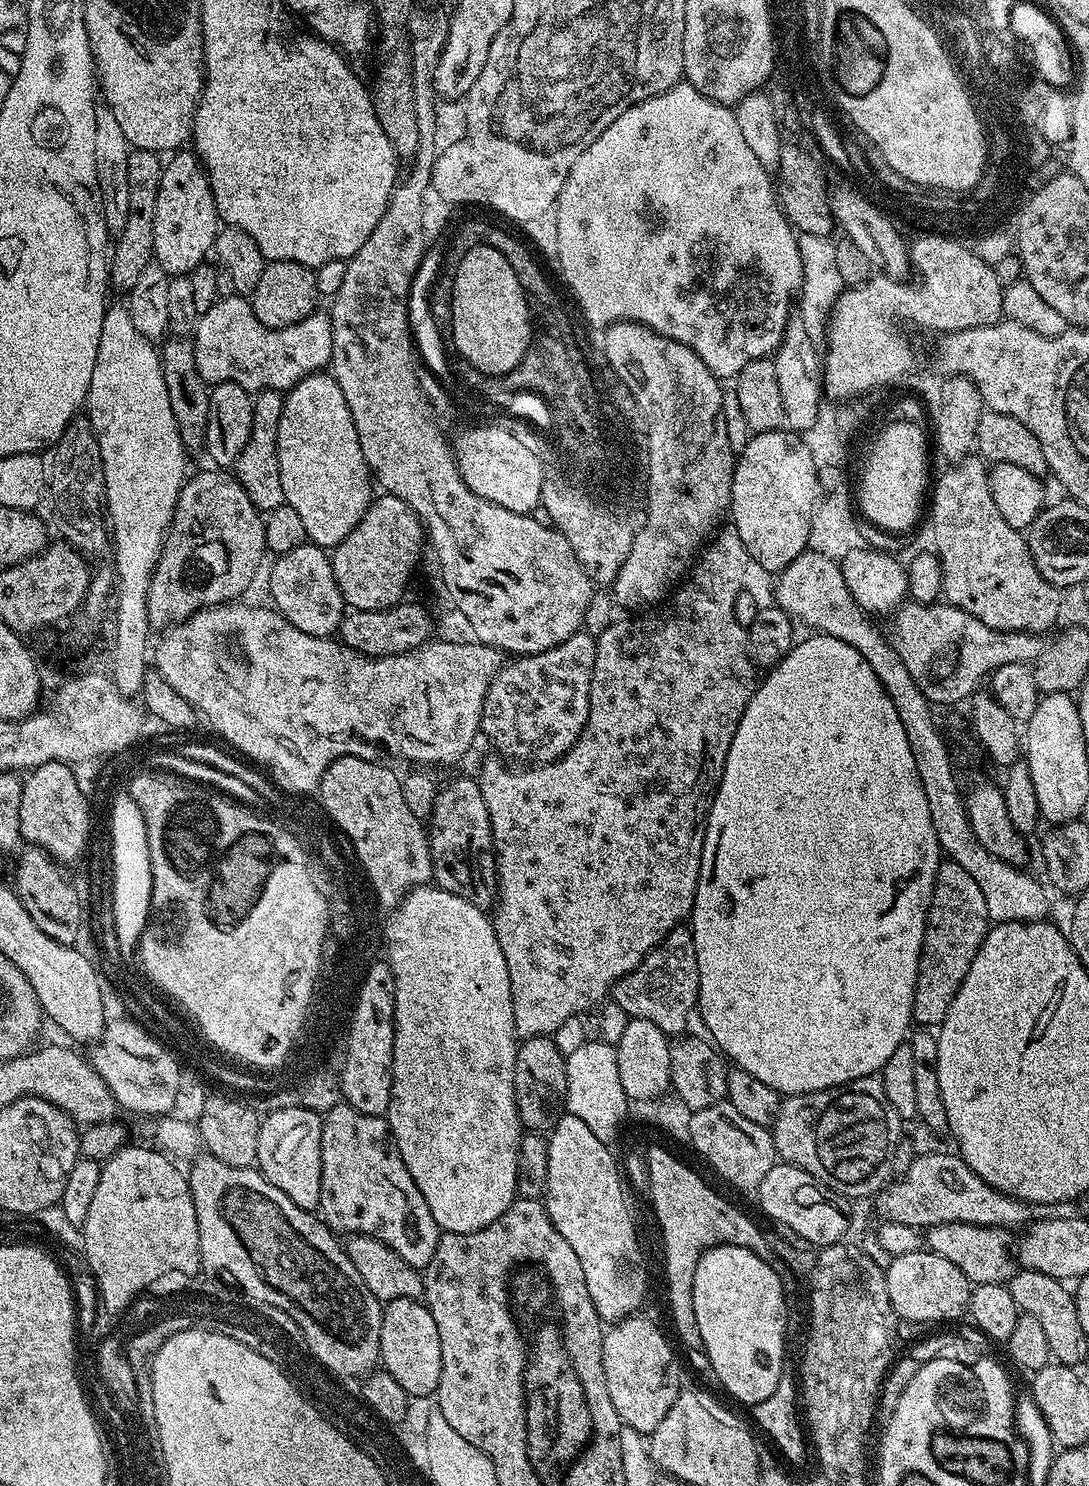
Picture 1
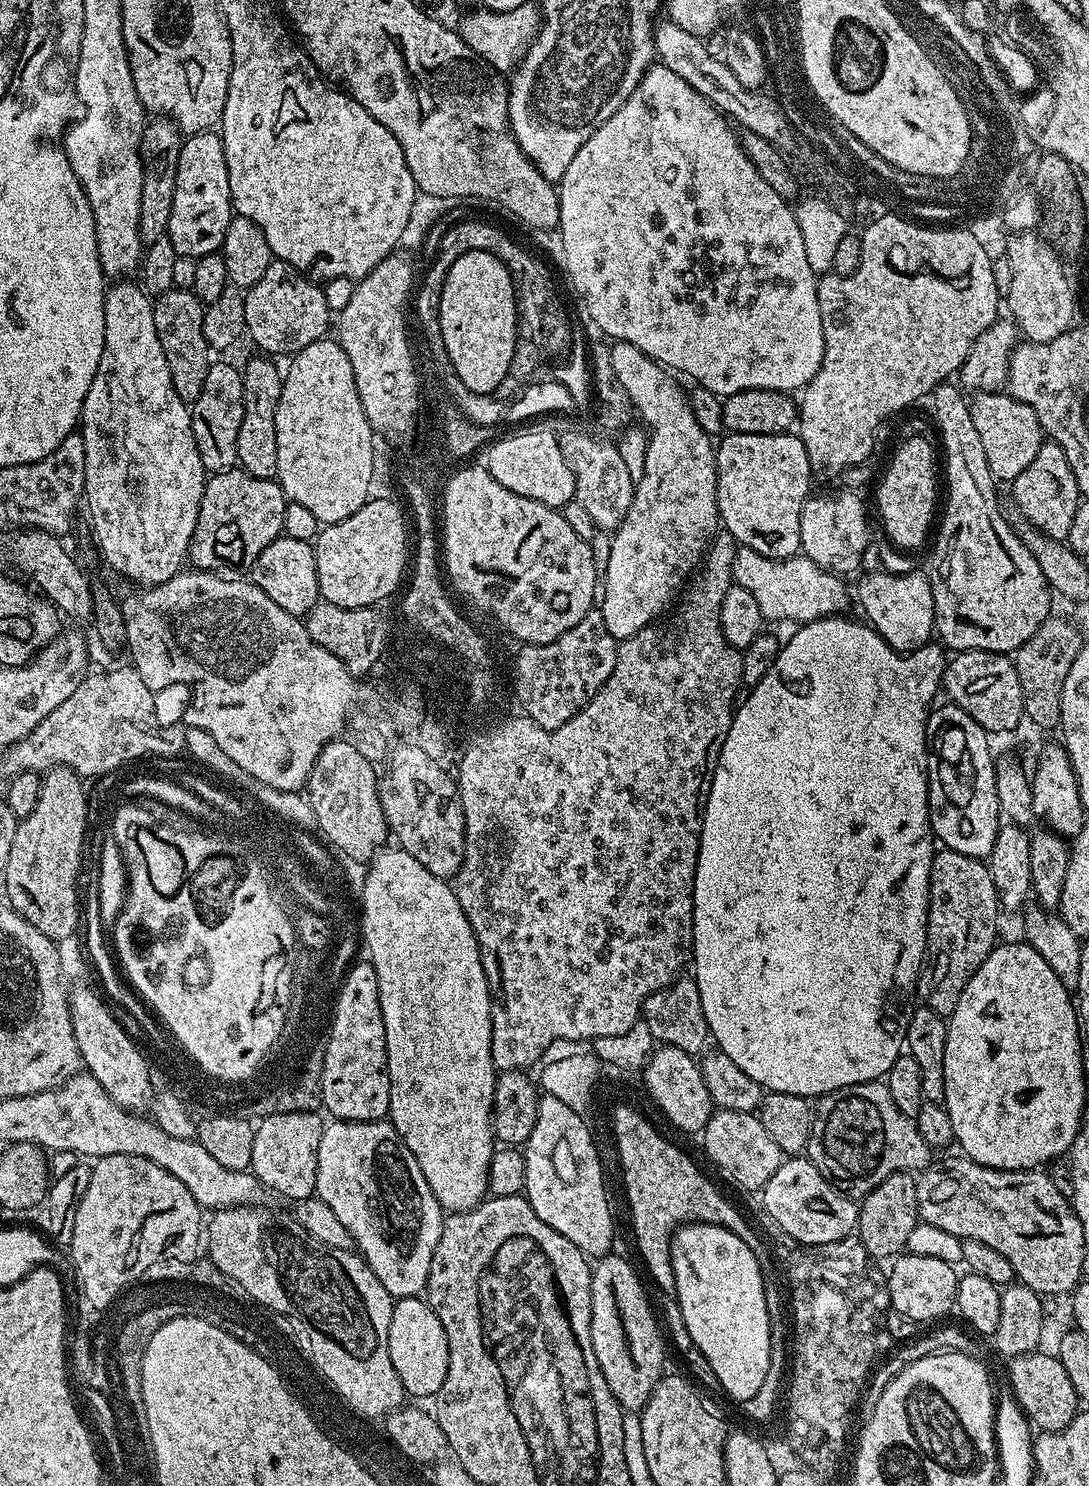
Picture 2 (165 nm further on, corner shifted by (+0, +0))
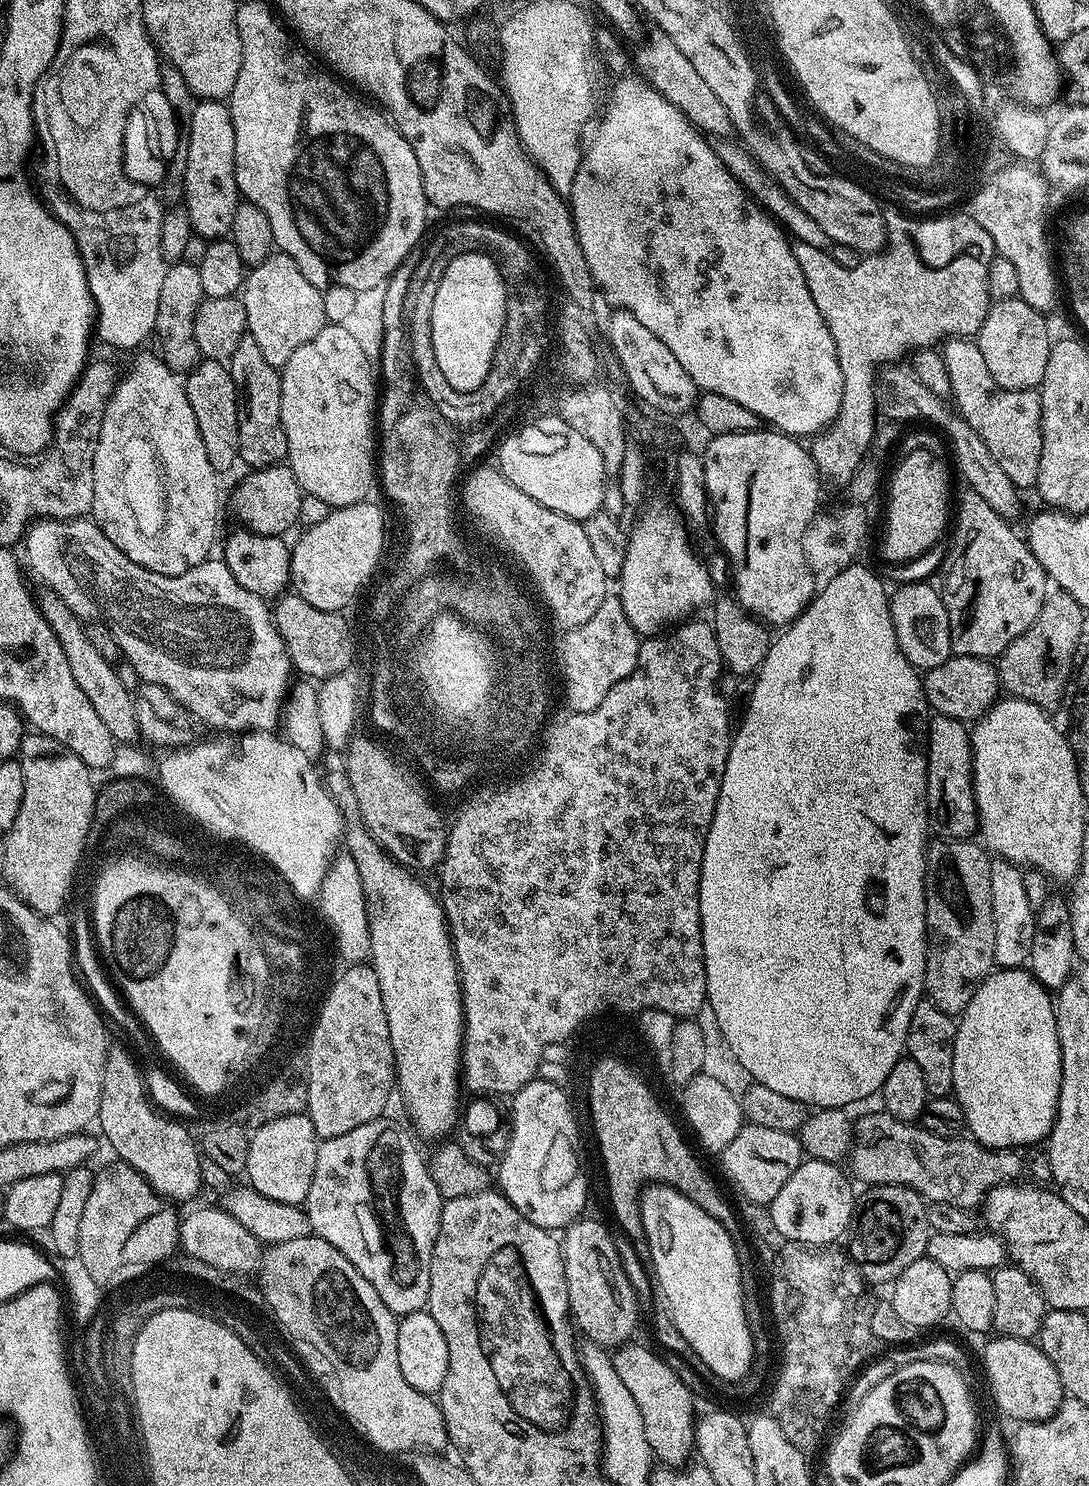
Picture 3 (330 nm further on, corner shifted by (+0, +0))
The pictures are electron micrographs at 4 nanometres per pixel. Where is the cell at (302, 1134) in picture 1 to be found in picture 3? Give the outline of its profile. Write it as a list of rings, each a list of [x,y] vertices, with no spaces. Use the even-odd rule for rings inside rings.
[[[295,1112],[276,1118],[249,1135],[243,1175],[248,1176],[247,1183],[258,1190],[258,1194],[266,1194],[266,1198],[274,1198],[274,1202],[303,1205],[310,1194],[310,1182],[314,1182],[314,1162],[319,1149],[314,1122],[310,1122],[306,1114]]]

